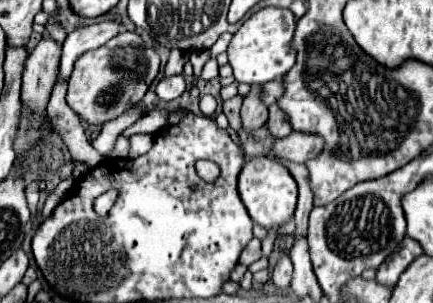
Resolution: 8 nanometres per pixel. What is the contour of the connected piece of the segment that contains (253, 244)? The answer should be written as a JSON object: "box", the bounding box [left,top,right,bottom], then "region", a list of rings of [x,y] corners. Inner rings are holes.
{"box":[239,238,261,266],"region":[[[253,238],[245,248],[243,248],[243,252],[241,252],[241,256],[239,256],[239,262],[243,264],[243,266],[249,266],[249,264],[253,264],[255,260],[259,260],[261,258],[261,240],[259,238]]]}

